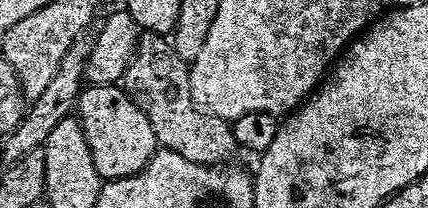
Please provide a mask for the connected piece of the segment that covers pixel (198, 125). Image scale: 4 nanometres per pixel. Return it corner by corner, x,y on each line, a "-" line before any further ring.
147,31
140,36
139,46
125,69
123,87
132,94
139,109
143,109
143,113
151,121
151,129
155,129
155,137
164,150
179,153
179,157
187,157
187,161
192,163
228,164
232,160
229,158
239,151
233,128
226,120
220,119
218,115
206,113
193,102
193,94
189,88
189,68
190,64
179,57
179,53
166,36

